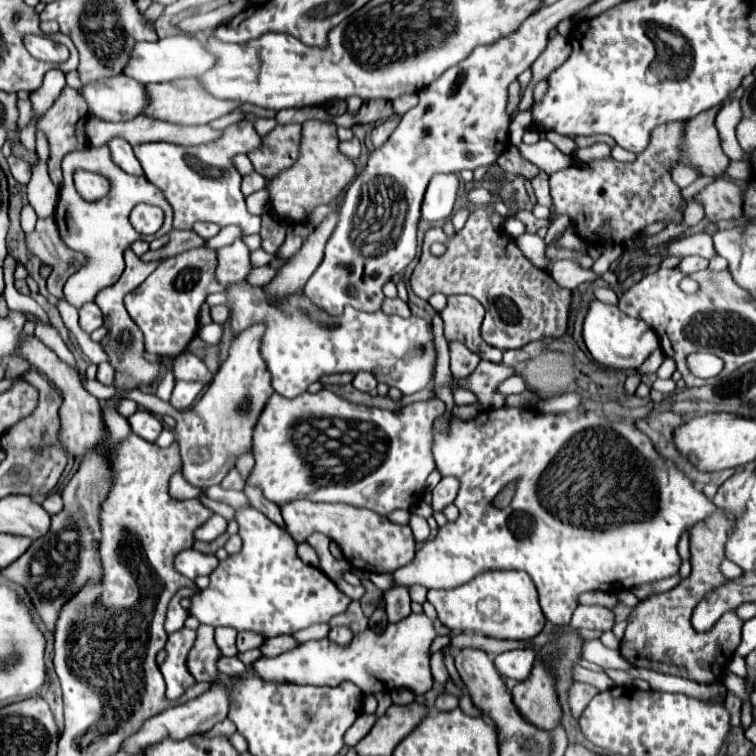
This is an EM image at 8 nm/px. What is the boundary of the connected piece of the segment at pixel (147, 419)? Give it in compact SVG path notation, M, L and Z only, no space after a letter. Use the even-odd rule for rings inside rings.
M136 411L132 417L128 417L128 423L136 435L140 435L150 443L154 443L164 429L162 421L150 411Z

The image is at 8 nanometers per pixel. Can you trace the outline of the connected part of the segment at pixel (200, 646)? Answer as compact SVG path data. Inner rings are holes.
M200 625L196 633L198 633L198 641L194 643L194 649L190 651L190 673L196 681L216 683L218 679L216 663L222 657L222 651L218 649L214 641L214 627Z

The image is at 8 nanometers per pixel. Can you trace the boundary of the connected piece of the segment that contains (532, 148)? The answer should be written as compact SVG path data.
M540 139L534 145L518 145L522 149L522 157L526 157L528 161L532 161L536 167L540 167L540 171L552 175L554 171L560 171L564 167L572 165L572 157L566 157L562 151L558 151L548 139Z

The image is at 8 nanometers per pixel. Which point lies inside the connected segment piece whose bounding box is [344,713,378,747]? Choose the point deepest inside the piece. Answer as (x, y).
(363, 724)

